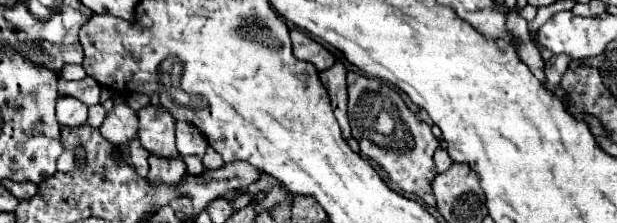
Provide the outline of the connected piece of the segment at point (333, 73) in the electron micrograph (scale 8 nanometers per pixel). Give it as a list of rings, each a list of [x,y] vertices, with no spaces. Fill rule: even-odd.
[[[336,59],[336,63],[332,67],[320,71],[320,81],[328,89],[328,95],[330,95],[330,101],[332,101],[332,109],[334,109],[334,117],[338,119],[344,137],[350,135],[350,125],[348,125],[348,117],[346,117],[346,103],[348,103],[346,73],[348,73],[346,65],[340,59]]]

